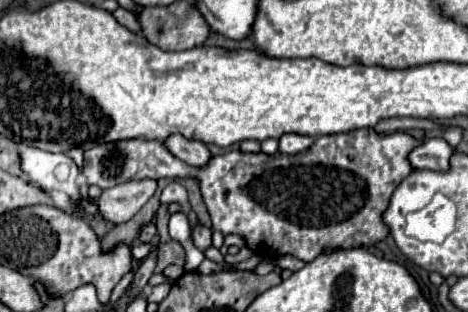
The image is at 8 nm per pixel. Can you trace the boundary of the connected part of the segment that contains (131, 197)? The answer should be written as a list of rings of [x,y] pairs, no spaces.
[[[140,179],[140,181],[128,181],[102,191],[102,197],[98,199],[100,215],[114,225],[126,223],[154,195],[156,187],[158,183],[154,179]]]

